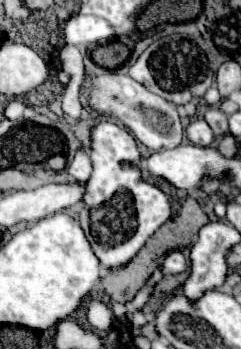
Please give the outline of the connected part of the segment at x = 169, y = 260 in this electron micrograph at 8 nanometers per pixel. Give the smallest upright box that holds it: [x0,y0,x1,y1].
[162,251,190,275]

